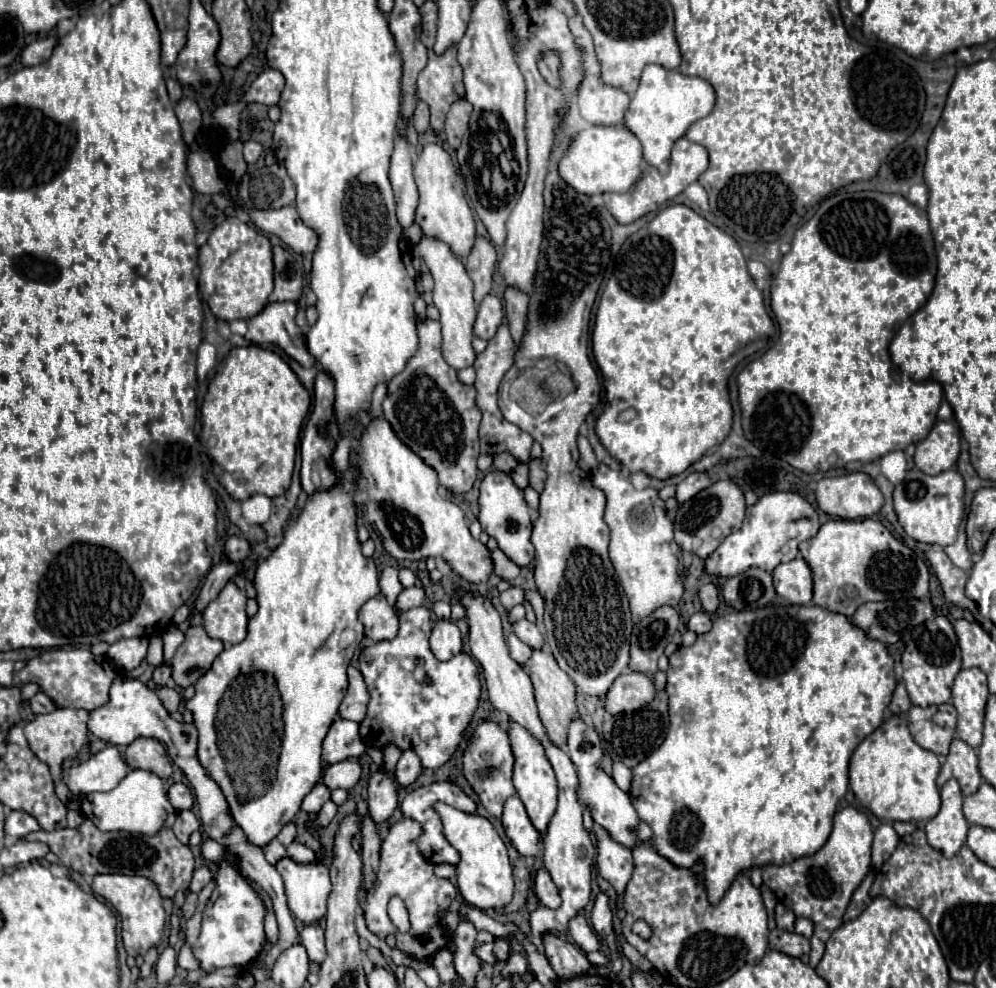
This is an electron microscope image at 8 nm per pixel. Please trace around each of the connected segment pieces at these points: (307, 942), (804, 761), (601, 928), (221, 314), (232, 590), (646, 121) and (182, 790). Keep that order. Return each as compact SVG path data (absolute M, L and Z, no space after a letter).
M317 923L307 925L301 931L301 941L303 941L311 961L315 961L315 963L323 963L325 961L327 951L325 951L325 935L323 935L321 925L317 925Z
M773 603L763 609L745 609L735 613L725 613L715 619L713 629L697 637L695 645L679 647L669 657L667 669L667 695L669 695L669 733L661 747L637 763L631 769L631 801L641 821L645 821L653 831L653 847L655 851L669 859L675 867L691 869L697 863L703 865L699 879L705 885L709 903L717 905L725 891L731 887L737 875L747 873L749 869L765 867L765 863L793 863L793 859L801 859L801 855L813 855L825 845L829 839L829 831L833 825L833 815L837 811L837 803L845 797L849 785L849 759L855 747L873 733L887 711L887 705L895 691L895 675L893 675L893 659L887 653L883 643L871 641L865 633L839 613L831 613L817 605L781 605Z
M599 893L597 899L595 899L595 907L591 911L591 925L601 937L607 937L613 931L611 917L613 915L611 915L611 909L609 909L609 899L607 899L605 893Z
M227 217L221 225L217 225L209 241L199 249L199 289L203 291L203 297L211 309L211 313L217 319L223 321L233 321L233 319L251 319L253 315L261 313L261 309L267 305L267 297L273 291L273 253L271 253L271 243L265 235L253 231L251 225L241 223L237 217Z
M229 581L219 597L203 611L203 627L209 637L223 641L225 645L241 643L247 635L247 613L245 593Z
M647 65L639 79L639 89L631 97L629 109L625 111L625 127L641 141L643 159L657 167L661 173L669 169L669 153L677 139L685 135L691 123L711 113L715 105L713 87L699 77L681 75L677 69L665 69L661 65Z
M173 783L167 791L167 797L171 801L171 805L177 809L177 811L185 811L185 809L191 809L193 807L193 795L191 795L191 789L185 785L185 783Z

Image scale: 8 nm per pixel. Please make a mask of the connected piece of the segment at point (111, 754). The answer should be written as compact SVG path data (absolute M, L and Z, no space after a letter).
M115 745L91 755L77 767L63 771L63 781L75 797L83 797L95 791L111 791L125 775L129 765Z

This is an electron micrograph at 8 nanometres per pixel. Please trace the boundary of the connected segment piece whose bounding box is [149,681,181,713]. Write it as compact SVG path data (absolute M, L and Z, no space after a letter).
M149 681L149 687L157 693L157 697L161 699L161 703L163 703L163 707L169 711L169 713L173 713L173 711L177 711L177 707L179 707L179 695L177 695L177 691L175 689L171 689L171 687L157 687L153 681Z

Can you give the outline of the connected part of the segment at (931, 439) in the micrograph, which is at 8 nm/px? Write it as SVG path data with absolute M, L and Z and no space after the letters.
M937 421L929 435L917 443L917 451L913 455L915 465L927 475L951 469L961 451L959 437L961 433L953 423Z

